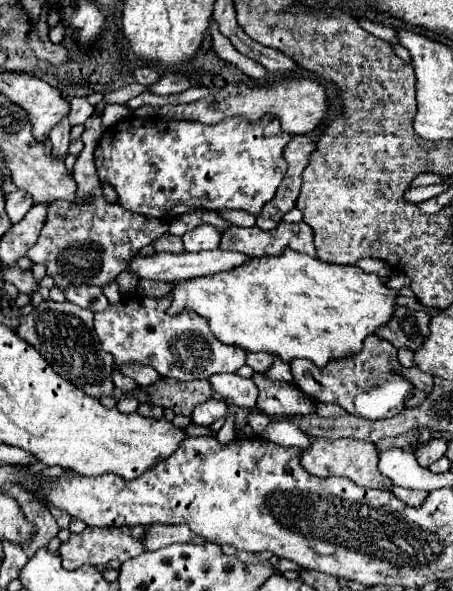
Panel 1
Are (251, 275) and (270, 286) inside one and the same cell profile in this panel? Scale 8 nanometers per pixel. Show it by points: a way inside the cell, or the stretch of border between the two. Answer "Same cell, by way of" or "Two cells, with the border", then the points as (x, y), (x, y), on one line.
Same cell, by way of (261, 277)

